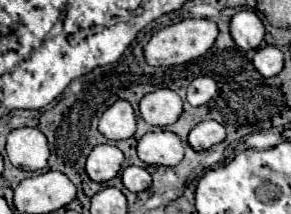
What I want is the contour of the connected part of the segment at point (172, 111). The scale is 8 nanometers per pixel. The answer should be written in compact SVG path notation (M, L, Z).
M158 89L140 101L140 115L146 123L168 127L176 123L182 113L182 99L172 89Z

